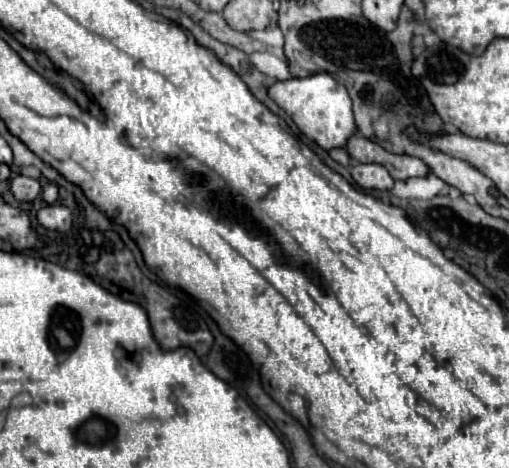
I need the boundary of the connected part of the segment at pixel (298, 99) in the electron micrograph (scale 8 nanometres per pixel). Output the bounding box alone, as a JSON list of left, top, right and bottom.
[268,74,356,148]

